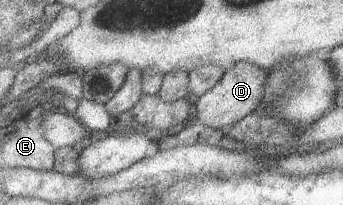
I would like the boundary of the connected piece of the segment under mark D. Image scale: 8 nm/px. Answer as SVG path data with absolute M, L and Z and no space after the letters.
M238 62L225 71L224 77L214 89L203 95L194 105L194 120L219 131L226 131L234 122L260 109L265 99L270 69L250 62Z

